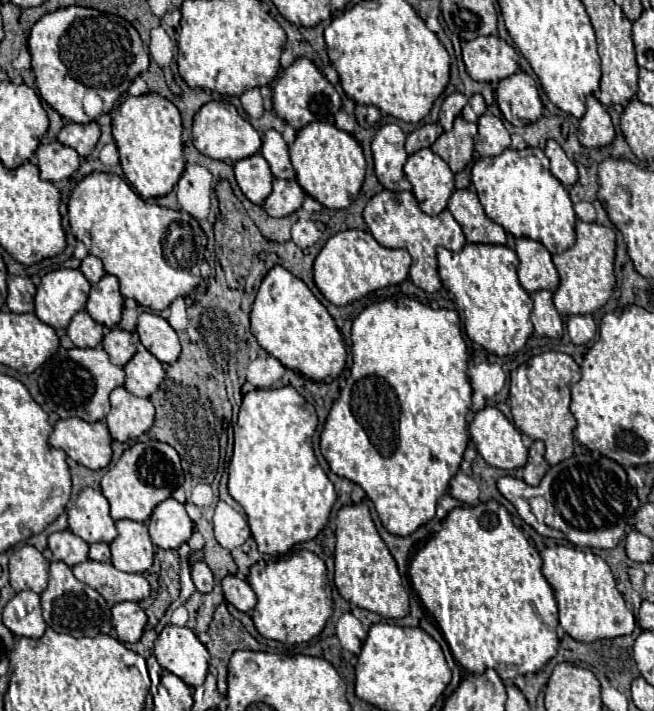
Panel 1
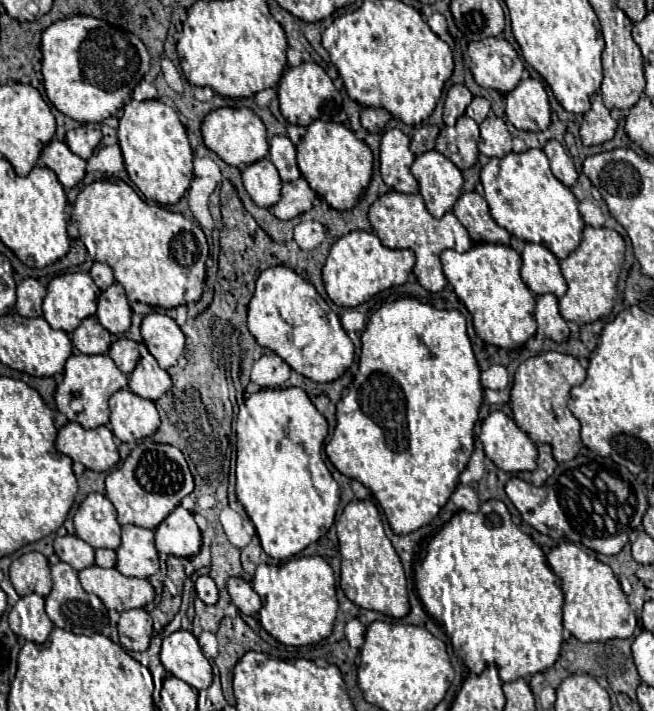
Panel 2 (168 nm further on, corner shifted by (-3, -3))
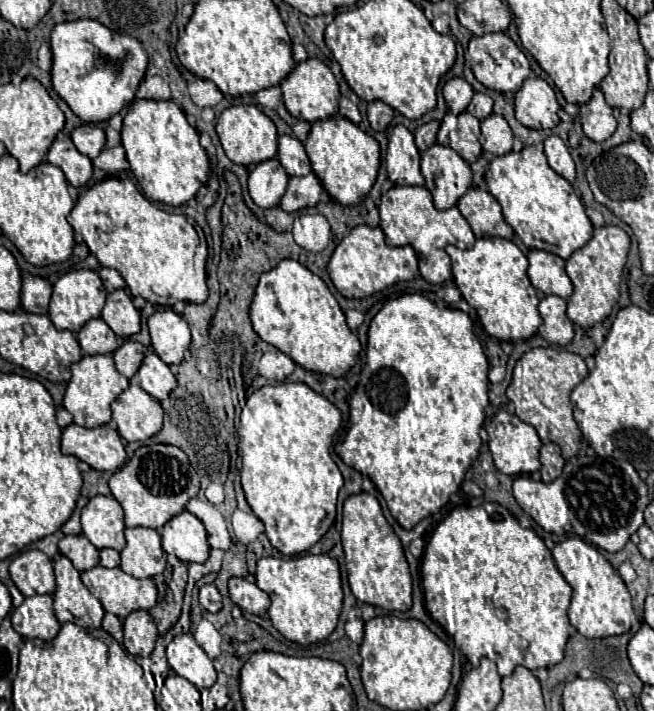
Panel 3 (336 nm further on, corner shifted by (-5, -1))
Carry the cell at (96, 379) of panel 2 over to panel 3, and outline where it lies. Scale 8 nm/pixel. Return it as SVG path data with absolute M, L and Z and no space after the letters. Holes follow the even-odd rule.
M84 355L72 367L72 379L64 393L64 407L72 413L74 423L82 427L98 427L110 421L110 403L128 389L128 379L114 367L112 355Z

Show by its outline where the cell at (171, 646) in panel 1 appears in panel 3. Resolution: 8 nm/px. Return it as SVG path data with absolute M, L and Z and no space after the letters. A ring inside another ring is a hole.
M190 633L176 635L166 647L168 665L184 679L194 683L198 689L208 689L216 681L216 669L212 659L194 641Z

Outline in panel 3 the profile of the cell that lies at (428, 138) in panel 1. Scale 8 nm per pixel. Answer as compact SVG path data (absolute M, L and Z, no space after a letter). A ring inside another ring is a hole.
M430 121L430 123L424 123L422 127L416 129L414 137L416 137L416 147L420 153L424 153L430 145L436 143L436 133L438 133L438 127L440 123L438 121Z

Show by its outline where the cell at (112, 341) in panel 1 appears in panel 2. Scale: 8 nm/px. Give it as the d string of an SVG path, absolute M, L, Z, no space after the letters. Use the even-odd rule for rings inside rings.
M122 337L122 339L118 339L116 343L112 343L108 355L112 357L112 361L116 363L116 367L118 367L122 373L130 375L132 369L136 367L136 363L138 363L138 359L140 359L138 343L134 343L134 341Z

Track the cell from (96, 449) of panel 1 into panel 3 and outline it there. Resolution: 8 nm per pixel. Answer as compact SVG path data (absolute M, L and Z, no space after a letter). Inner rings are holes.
M68 425L62 431L62 453L74 455L98 471L116 471L126 461L124 441L112 425L94 429Z

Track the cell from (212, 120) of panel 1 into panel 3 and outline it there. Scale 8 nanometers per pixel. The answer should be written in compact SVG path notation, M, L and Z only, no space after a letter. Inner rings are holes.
M232 105L218 117L216 133L220 137L220 143L228 155L230 161L240 165L256 165L262 161L268 161L278 151L278 133L276 125L254 105Z

